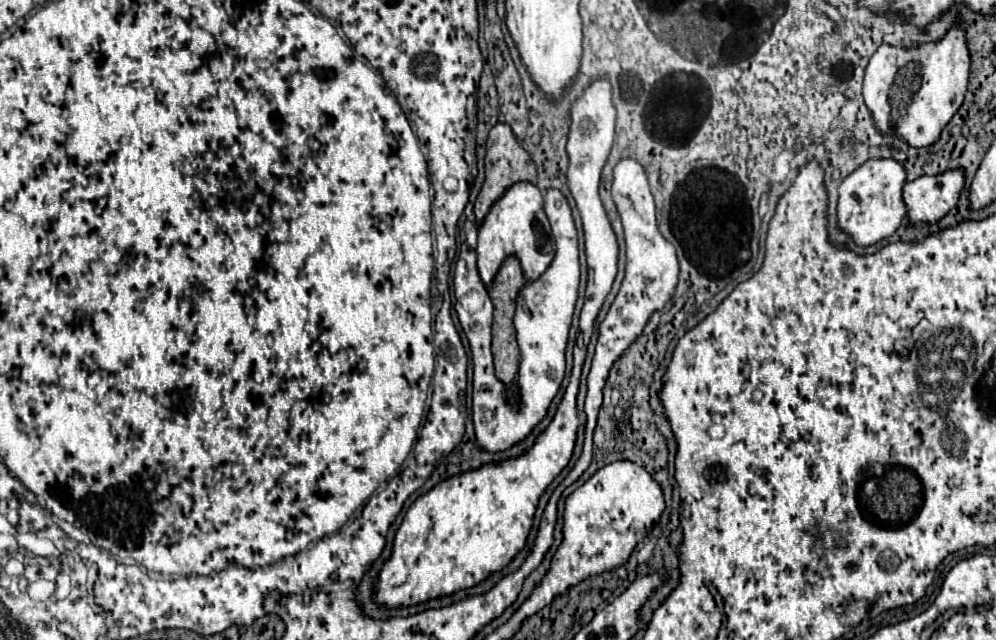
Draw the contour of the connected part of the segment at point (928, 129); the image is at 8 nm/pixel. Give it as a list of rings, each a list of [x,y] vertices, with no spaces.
[[[956,24],[938,42],[912,48],[882,44],[870,58],[864,78],[864,102],[880,132],[894,132],[910,146],[930,146],[964,102],[970,76],[966,30]]]

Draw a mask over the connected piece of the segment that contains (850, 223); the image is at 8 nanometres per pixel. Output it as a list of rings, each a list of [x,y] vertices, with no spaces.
[[[894,158],[866,160],[856,168],[840,186],[838,200],[838,224],[846,230],[856,244],[870,246],[882,238],[888,238],[900,226],[906,216],[906,202],[902,198],[902,188],[906,184],[906,168]]]

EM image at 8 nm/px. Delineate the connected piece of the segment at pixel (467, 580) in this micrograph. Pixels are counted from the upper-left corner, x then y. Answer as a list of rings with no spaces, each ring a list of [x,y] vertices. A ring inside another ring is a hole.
[[[586,350],[574,352],[572,376],[564,398],[534,446],[518,458],[500,464],[484,464],[436,484],[406,512],[396,532],[394,550],[384,564],[374,600],[388,608],[412,606],[480,584],[492,572],[504,568],[526,544],[538,498],[546,486],[568,466],[576,430],[576,392]]]

